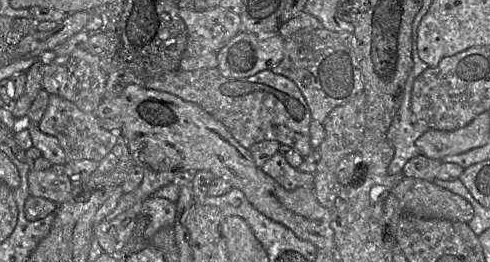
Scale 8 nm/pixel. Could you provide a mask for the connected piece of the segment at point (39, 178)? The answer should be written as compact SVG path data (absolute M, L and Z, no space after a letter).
M52 165L47 170L31 168L28 174L29 194L61 205L72 198L72 183L64 165Z

